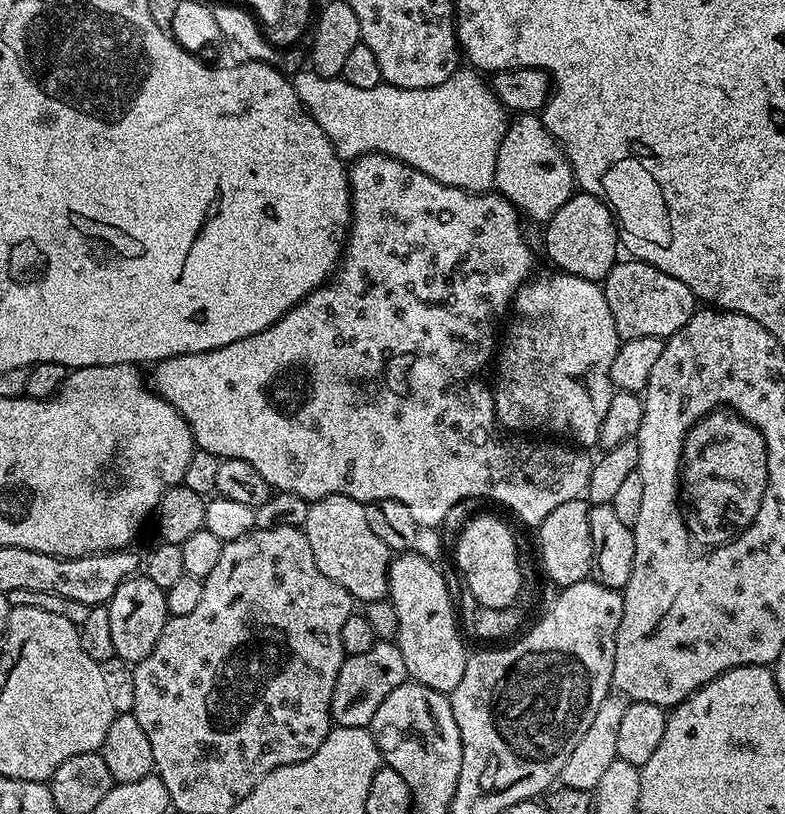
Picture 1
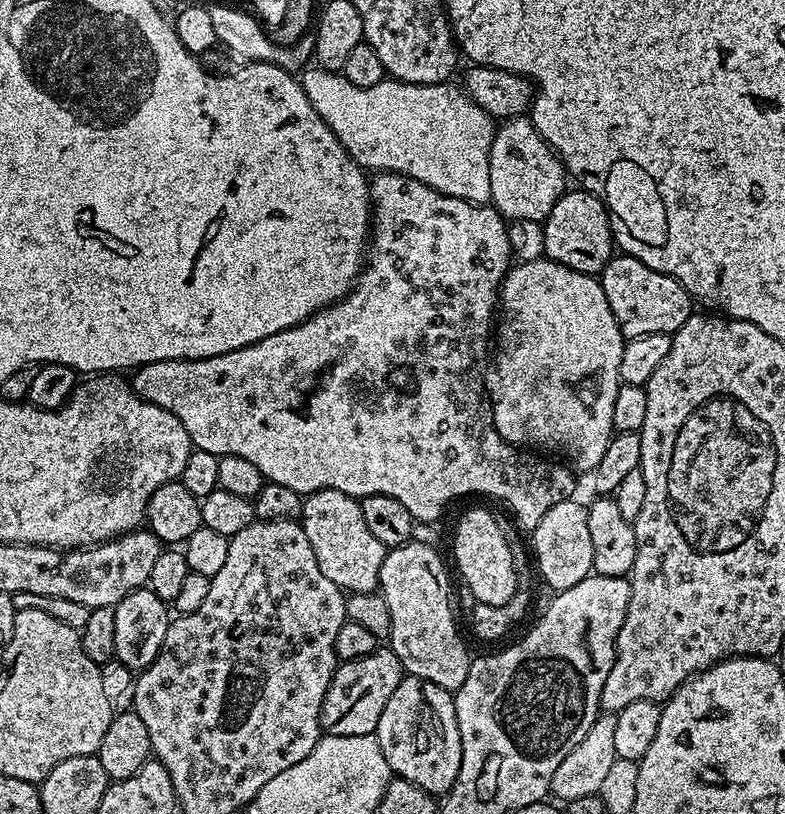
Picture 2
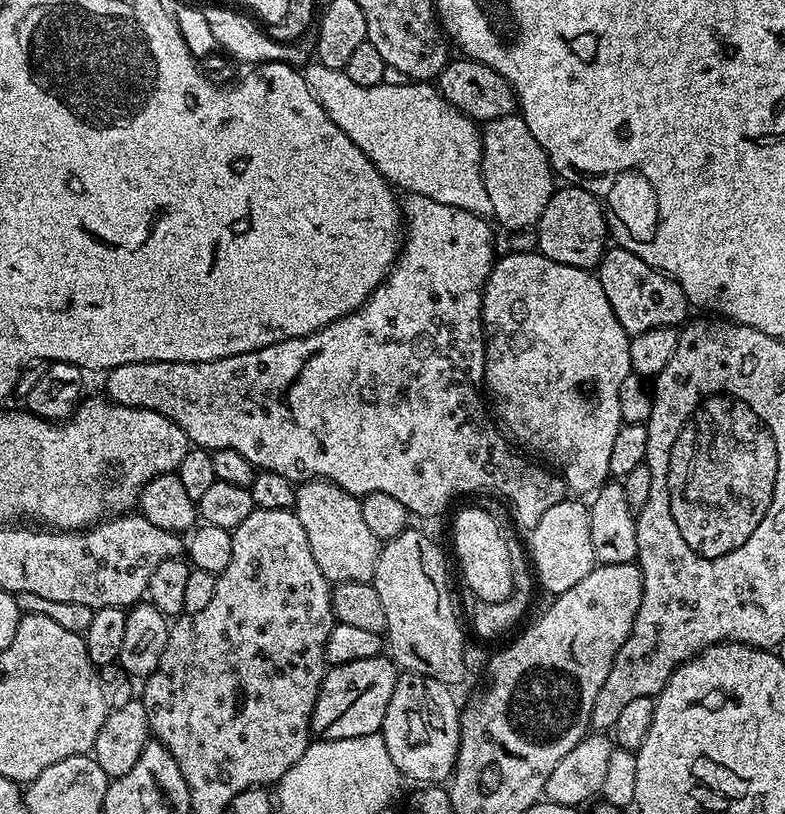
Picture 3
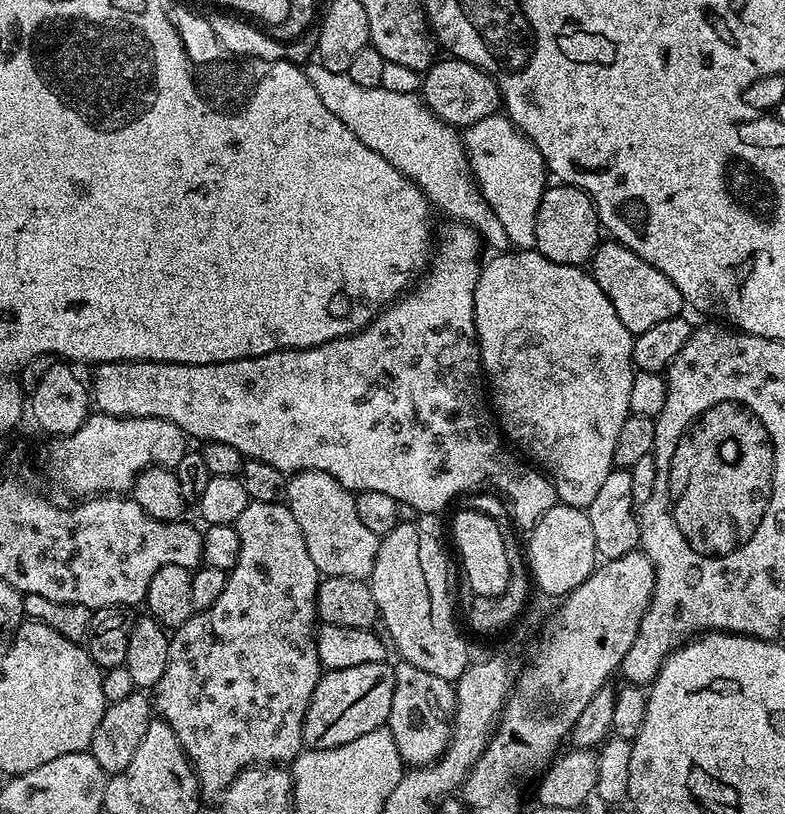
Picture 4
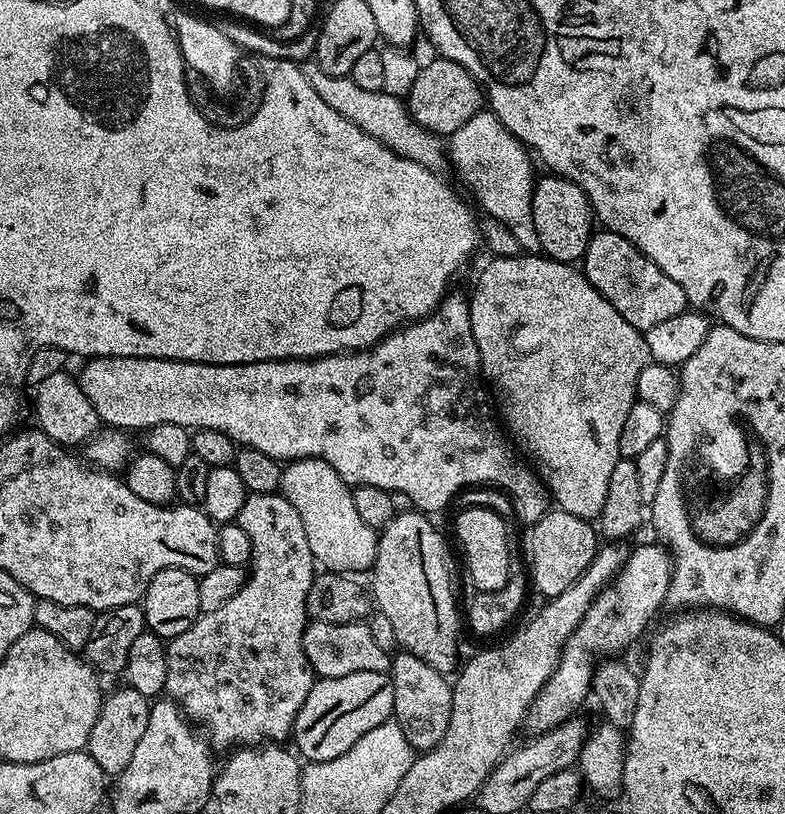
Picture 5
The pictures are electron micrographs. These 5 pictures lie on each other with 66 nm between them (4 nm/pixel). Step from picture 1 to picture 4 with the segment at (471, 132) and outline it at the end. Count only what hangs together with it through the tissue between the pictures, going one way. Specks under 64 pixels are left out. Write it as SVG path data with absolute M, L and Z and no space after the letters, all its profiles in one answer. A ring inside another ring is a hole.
M312 62L306 68L310 86L322 98L322 106L354 133L362 146L370 146L374 154L382 154L390 166L394 166L406 178L410 178L424 191L433 205L445 212L445 217L456 222L471 224L481 241L497 253L509 251L506 229L498 222L498 214L490 210L486 198L482 198L480 187L468 167L468 152L464 148L461 133L439 120L424 105L423 99L412 92L395 92L389 86L367 88L350 82L343 72L326 70L319 62Z

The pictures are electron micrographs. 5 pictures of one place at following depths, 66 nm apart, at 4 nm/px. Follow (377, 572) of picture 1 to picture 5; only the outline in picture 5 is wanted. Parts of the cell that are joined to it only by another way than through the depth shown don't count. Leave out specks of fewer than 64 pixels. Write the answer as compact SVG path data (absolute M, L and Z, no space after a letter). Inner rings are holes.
M311 456L285 463L280 474L278 491L286 498L286 502L290 502L290 506L294 506L294 510L298 510L298 518L302 518L302 526L306 530L306 542L310 542L310 554L321 569L329 572L361 574L360 572L367 573L375 564L377 529L366 526L366 522L362 522L362 517L354 506L352 488L344 481L342 474L338 474L334 466L330 466L330 462Z

